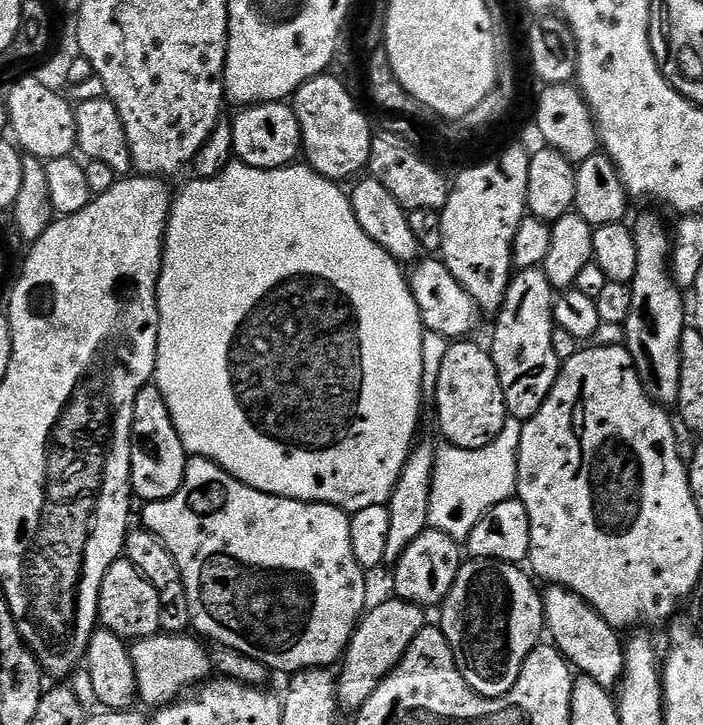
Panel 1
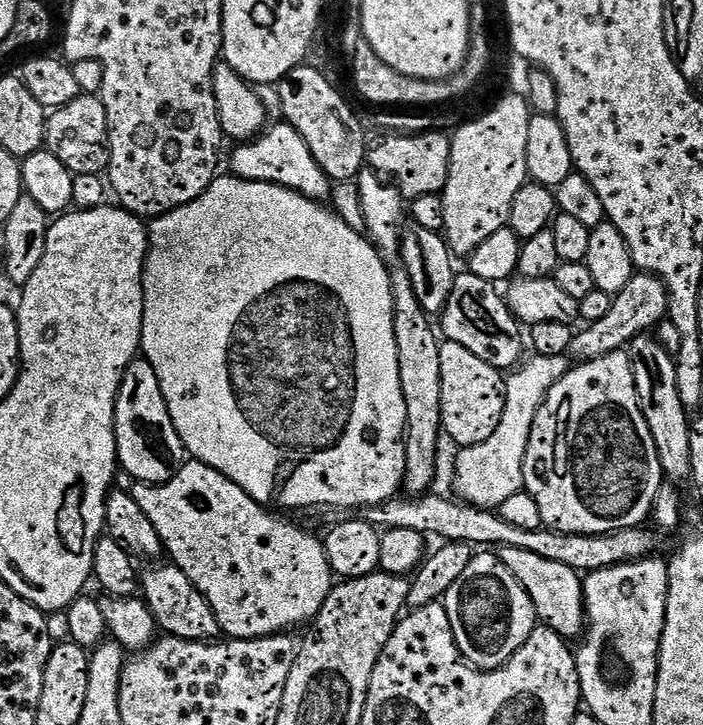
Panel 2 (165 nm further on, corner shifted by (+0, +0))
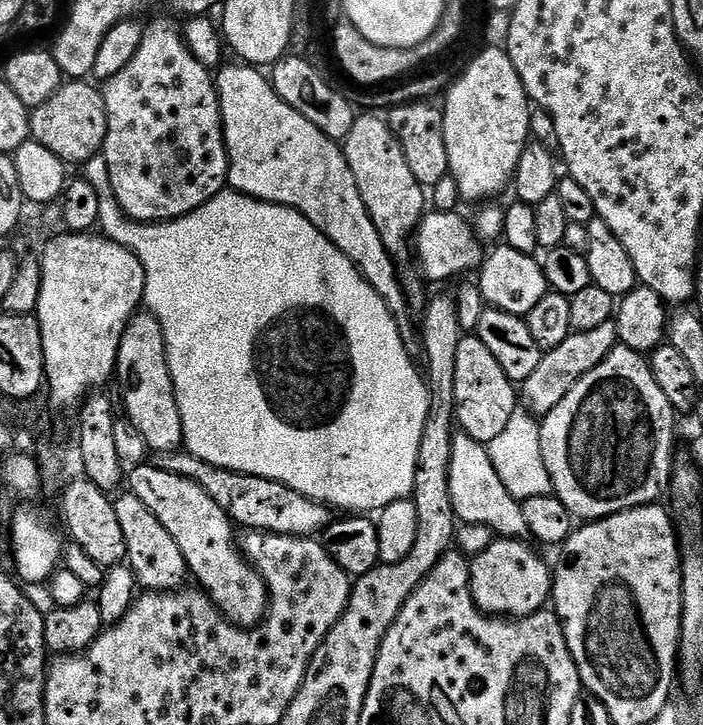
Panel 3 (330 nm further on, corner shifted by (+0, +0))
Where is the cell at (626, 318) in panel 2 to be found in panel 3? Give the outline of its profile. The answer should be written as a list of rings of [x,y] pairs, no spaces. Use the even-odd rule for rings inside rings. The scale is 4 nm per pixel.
[[[615,319],[602,322],[602,326],[595,330],[572,332],[560,346],[545,351],[538,367],[534,369],[534,374],[522,381],[523,407],[537,418],[548,416],[550,410],[554,410],[554,406],[558,406],[558,402],[562,402],[562,398],[566,398],[566,394],[574,390],[577,382],[590,370],[594,370],[594,366],[603,362],[617,347]]]

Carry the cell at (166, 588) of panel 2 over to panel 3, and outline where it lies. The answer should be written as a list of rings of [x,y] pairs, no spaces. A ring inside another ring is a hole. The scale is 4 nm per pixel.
[[[121,491],[115,497],[114,503],[118,523],[122,526],[122,534],[126,534],[128,555],[126,563],[136,576],[137,585],[149,592],[174,592],[183,589],[190,576],[188,563],[186,558],[182,558],[182,550],[178,550],[178,542],[174,542],[166,526],[162,526],[162,522],[158,522],[158,518],[150,514],[142,498],[138,498],[130,491]]]

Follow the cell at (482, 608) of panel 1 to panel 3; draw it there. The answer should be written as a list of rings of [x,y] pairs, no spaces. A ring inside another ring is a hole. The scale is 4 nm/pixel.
[[[496,538],[487,550],[471,561],[472,598],[484,615],[493,618],[532,616],[549,603],[552,595],[549,565],[544,565],[535,547],[526,545],[524,540]]]

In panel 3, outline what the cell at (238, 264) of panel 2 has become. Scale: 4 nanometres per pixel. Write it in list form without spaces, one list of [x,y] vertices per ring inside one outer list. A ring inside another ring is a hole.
[[[102,154],[90,158],[83,165],[82,179],[90,182],[98,194],[99,231],[109,240],[133,249],[136,257],[144,263],[144,304],[147,311],[158,318],[166,338],[168,365],[182,418],[183,447],[187,451],[231,472],[245,472],[282,482],[311,500],[321,501],[336,510],[345,508],[348,514],[372,514],[396,500],[411,497],[414,470],[418,466],[418,445],[422,442],[422,430],[428,417],[430,389],[421,369],[420,372],[416,369],[417,361],[406,350],[400,327],[396,325],[386,302],[378,298],[370,282],[366,282],[366,278],[352,265],[352,260],[342,254],[342,250],[333,246],[301,212],[283,208],[280,204],[255,200],[253,196],[243,196],[235,190],[220,192],[177,220],[144,224],[140,220],[132,220],[120,209],[120,203],[110,186],[110,170]]]

